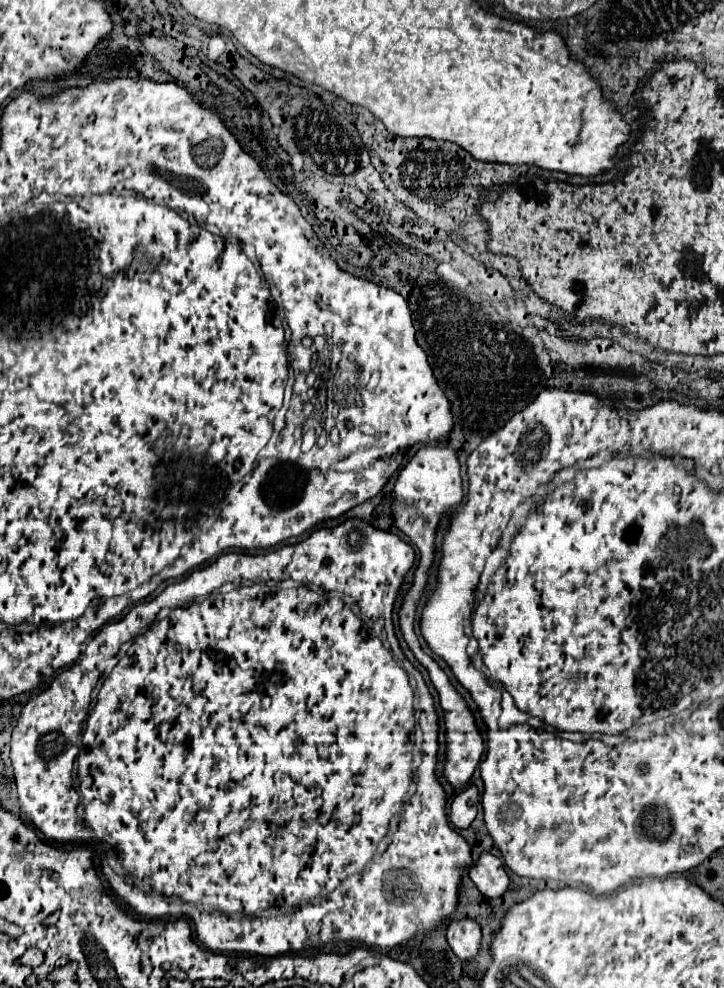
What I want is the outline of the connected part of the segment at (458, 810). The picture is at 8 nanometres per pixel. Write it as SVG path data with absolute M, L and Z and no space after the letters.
M471 783L455 795L449 813L451 823L457 827L469 827L477 815L477 805L479 805L479 789L477 785Z

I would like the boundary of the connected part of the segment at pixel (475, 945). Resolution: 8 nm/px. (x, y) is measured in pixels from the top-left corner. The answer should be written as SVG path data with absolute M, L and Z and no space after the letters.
M471 919L453 921L447 929L447 941L463 963L471 963L481 949L481 927Z

